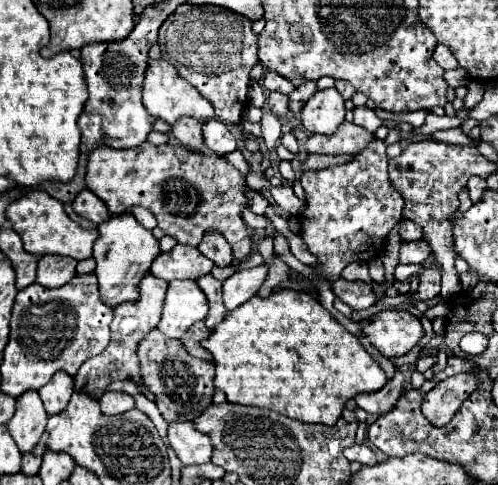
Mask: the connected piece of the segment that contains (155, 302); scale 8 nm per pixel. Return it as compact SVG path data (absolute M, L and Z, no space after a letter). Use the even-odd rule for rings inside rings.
M147 274L141 280L139 294L141 298L137 302L121 304L113 310L113 322L111 322L111 344L103 350L103 354L89 358L75 376L75 390L77 392L93 392L93 390L105 390L111 382L117 380L131 380L135 386L141 386L143 378L139 374L139 360L137 360L137 344L149 334L149 330L157 328L161 310L163 310L163 298L167 292L167 282Z

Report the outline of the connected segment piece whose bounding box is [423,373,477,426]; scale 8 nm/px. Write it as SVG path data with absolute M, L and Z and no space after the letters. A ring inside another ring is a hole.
M466 373L439 382L431 392L427 392L423 400L423 414L431 420L431 424L445 426L477 388L475 384L475 376Z

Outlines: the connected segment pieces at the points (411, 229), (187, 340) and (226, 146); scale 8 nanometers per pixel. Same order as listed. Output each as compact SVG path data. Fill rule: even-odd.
M401 220L401 232L399 234L405 242L423 240L423 228L415 226L415 222L411 222L411 220Z
M197 322L195 326L191 326L191 328L185 332L185 336L181 338L181 342L183 342L183 346L187 348L187 352L189 352L191 356L213 362L211 354L201 346L201 342L203 342L205 338L209 338L209 334L211 334L211 330L205 326L205 322Z
M219 120L203 122L203 142L217 156L225 156L237 150L235 134Z

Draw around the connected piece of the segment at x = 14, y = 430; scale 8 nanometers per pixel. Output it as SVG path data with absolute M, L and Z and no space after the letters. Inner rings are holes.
M25 392L21 398L17 398L17 412L9 420L7 428L23 454L31 452L39 444L45 424L47 412L37 392Z

